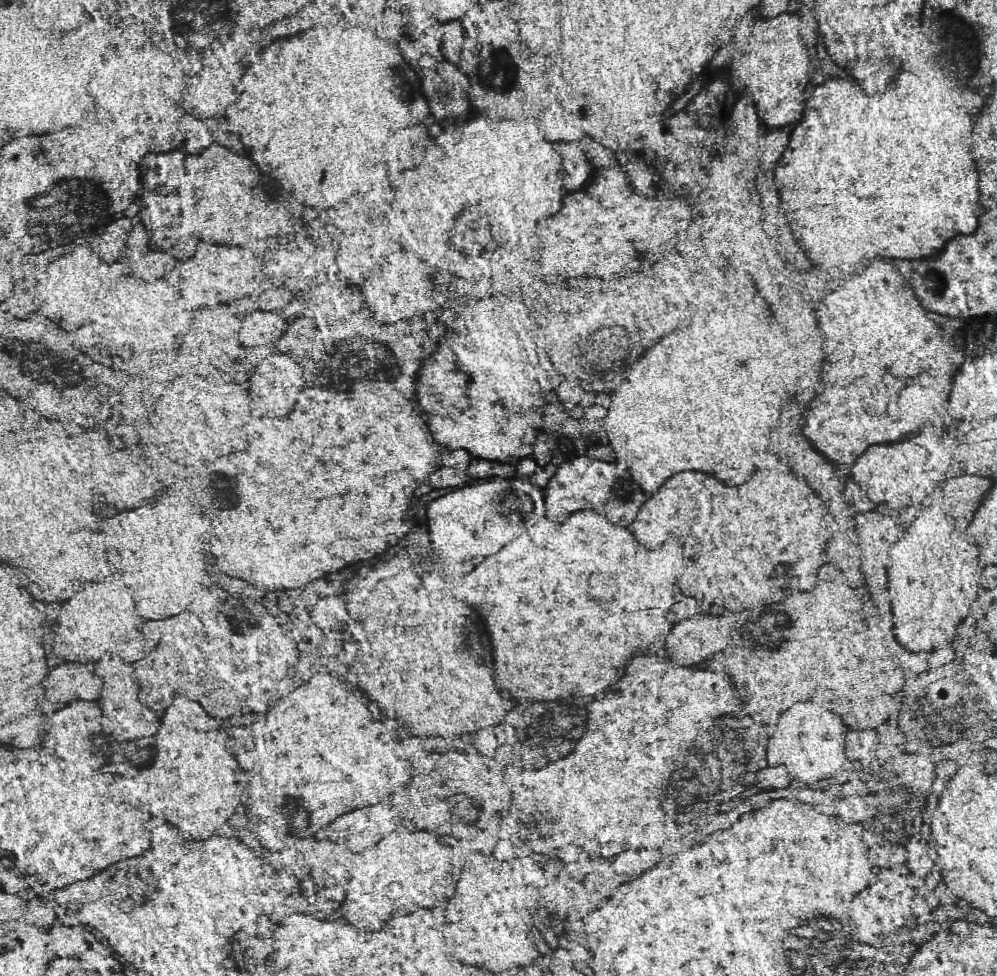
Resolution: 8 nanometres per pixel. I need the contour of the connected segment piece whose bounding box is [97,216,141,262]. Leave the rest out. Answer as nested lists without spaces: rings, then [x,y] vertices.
[[[121,216],[113,220],[97,240],[97,252],[101,254],[101,258],[105,258],[107,262],[115,262],[125,252],[129,234],[133,226],[137,226],[137,222],[141,222],[139,216]]]

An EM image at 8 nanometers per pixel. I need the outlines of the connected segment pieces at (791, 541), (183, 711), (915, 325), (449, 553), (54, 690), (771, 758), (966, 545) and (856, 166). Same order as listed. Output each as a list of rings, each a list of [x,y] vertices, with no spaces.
[[[761,450],[757,454],[755,476],[741,486],[725,486],[725,482],[715,474],[697,470],[673,474],[657,494],[649,496],[631,524],[631,532],[645,548],[657,548],[669,540],[691,548],[693,564],[681,572],[681,590],[697,600],[741,612],[781,602],[795,592],[815,588],[825,550],[829,546],[831,526],[833,516],[829,514],[825,502],[817,498],[817,492],[797,478],[793,468],[785,460],[777,458],[777,454]]]
[[[177,698],[163,714],[161,732],[153,738],[137,740],[127,746],[127,758],[119,764],[113,774],[111,796],[121,804],[131,804],[149,816],[157,816],[181,830],[188,840],[198,840],[215,835],[227,826],[235,808],[241,802],[241,790],[245,784],[245,772],[239,762],[233,758],[225,744],[225,734],[221,732],[221,724],[213,718],[199,702],[193,698]]]
[[[873,260],[863,272],[859,272],[857,276],[849,278],[845,284],[837,286],[835,290],[831,290],[817,306],[817,320],[819,320],[819,328],[823,332],[823,342],[825,342],[825,354],[827,354],[827,362],[823,368],[823,388],[821,392],[815,396],[809,414],[807,414],[807,422],[803,428],[805,438],[811,442],[811,446],[821,452],[827,460],[831,460],[833,464],[855,464],[857,458],[861,458],[861,454],[875,442],[881,440],[897,440],[903,438],[909,433],[920,431],[930,418],[937,411],[946,396],[946,389],[950,383],[953,373],[951,358],[951,344],[949,340],[941,334],[941,328],[927,318],[925,314],[919,312],[919,308],[915,306],[913,294],[909,292],[903,276],[893,268],[893,264],[889,264],[887,260]]]
[[[489,478],[469,482],[429,504],[429,528],[433,546],[447,562],[443,588],[451,590],[455,580],[471,572],[485,558],[497,554],[515,534],[543,516],[543,490],[529,478]]]
[[[63,662],[49,672],[47,682],[47,696],[55,704],[69,704],[75,700],[99,700],[99,678],[95,674],[95,662]]]
[[[797,702],[791,706],[783,718],[775,726],[775,734],[769,742],[769,752],[767,752],[767,762],[777,766],[783,764],[789,768],[791,776],[805,784],[813,786],[821,780],[839,776],[847,770],[847,756],[843,748],[847,728],[841,722],[841,716],[833,712],[827,706],[821,706],[817,702]]]
[[[941,506],[931,508],[893,546],[889,554],[889,582],[899,642],[913,652],[929,652],[951,644],[957,626],[967,618],[979,596],[981,562],[975,544],[961,538]]]
[[[901,70],[895,76],[893,84],[879,98],[865,94],[853,78],[835,76],[831,80],[817,84],[811,98],[805,102],[805,112],[793,132],[789,150],[779,160],[779,166],[775,172],[775,180],[777,180],[779,196],[781,196],[781,208],[791,222],[793,234],[805,246],[805,250],[809,252],[815,266],[819,266],[821,270],[825,270],[829,274],[843,276],[843,274],[857,270],[863,264],[869,264],[873,258],[921,260],[921,258],[933,256],[939,250],[943,250],[949,238],[953,238],[957,234],[975,232],[979,228],[981,190],[979,190],[979,170],[977,170],[977,164],[971,154],[971,132],[973,132],[973,118],[967,112],[967,108],[955,98],[955,94],[945,84],[941,84],[937,78],[929,76],[927,72]]]

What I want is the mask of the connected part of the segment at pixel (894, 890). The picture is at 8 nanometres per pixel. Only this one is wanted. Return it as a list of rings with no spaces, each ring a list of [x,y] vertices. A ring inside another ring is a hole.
[[[881,870],[877,878],[865,890],[861,890],[849,904],[851,920],[855,924],[853,928],[855,940],[877,948],[889,948],[895,934],[901,930],[903,922],[909,918],[913,910],[913,900],[915,892],[903,874],[899,874],[897,870]]]

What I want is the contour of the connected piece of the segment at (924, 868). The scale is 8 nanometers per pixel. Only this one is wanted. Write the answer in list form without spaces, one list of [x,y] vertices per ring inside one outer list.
[[[921,824],[919,830],[907,842],[907,864],[919,876],[927,876],[927,872],[935,868],[933,858],[925,850],[927,838],[929,838],[929,826]]]

